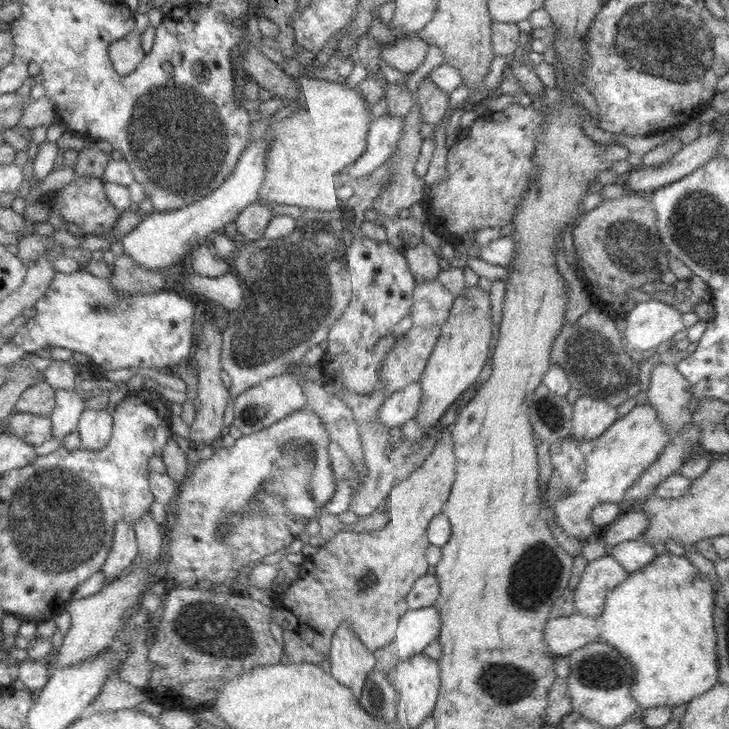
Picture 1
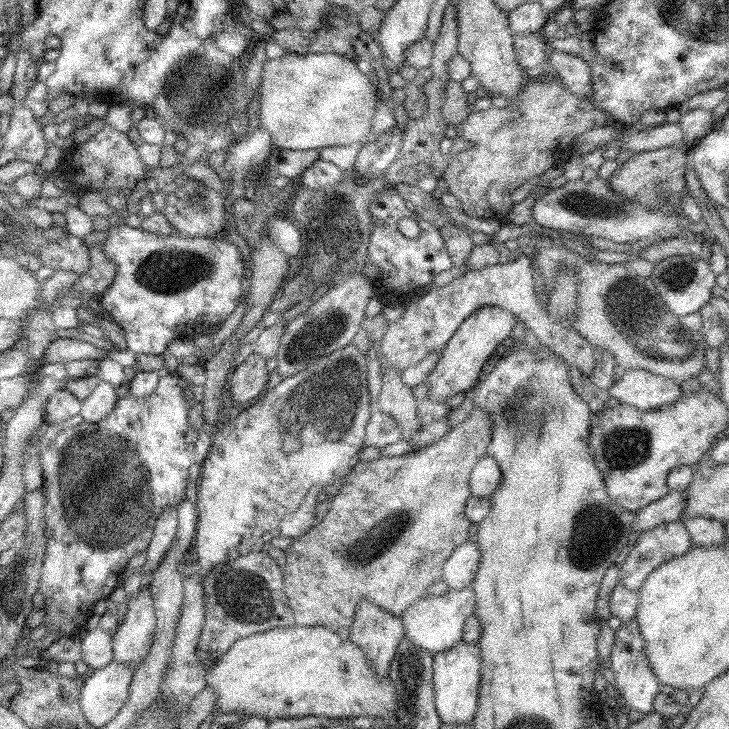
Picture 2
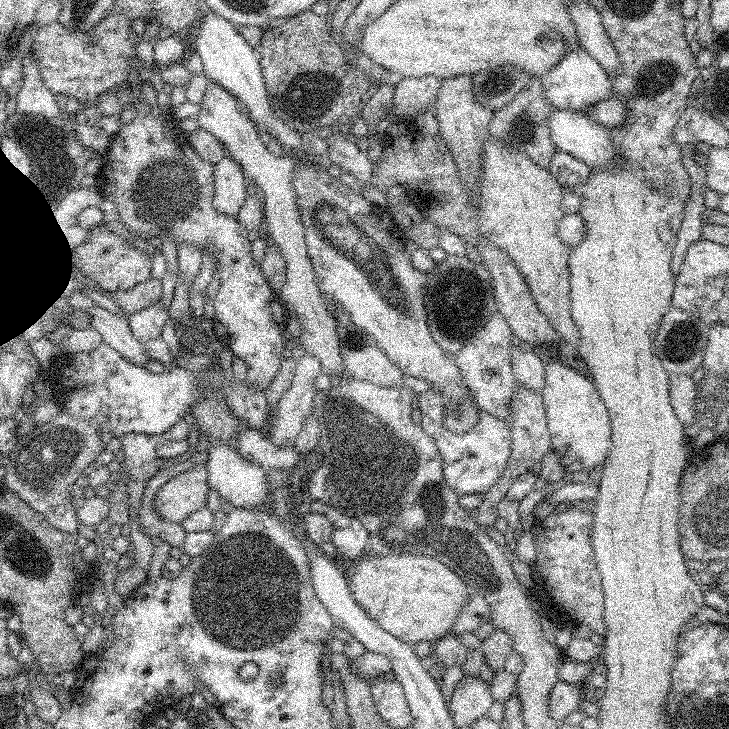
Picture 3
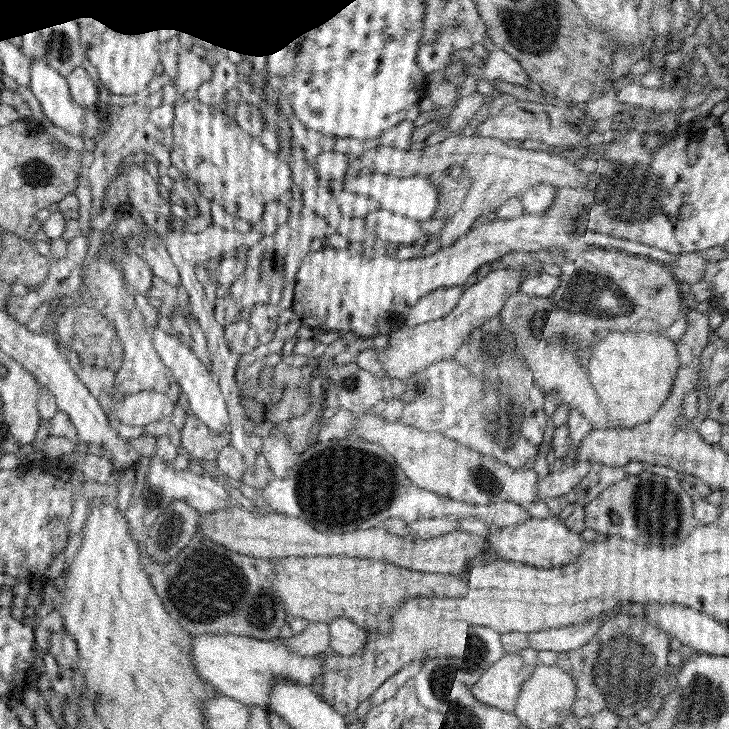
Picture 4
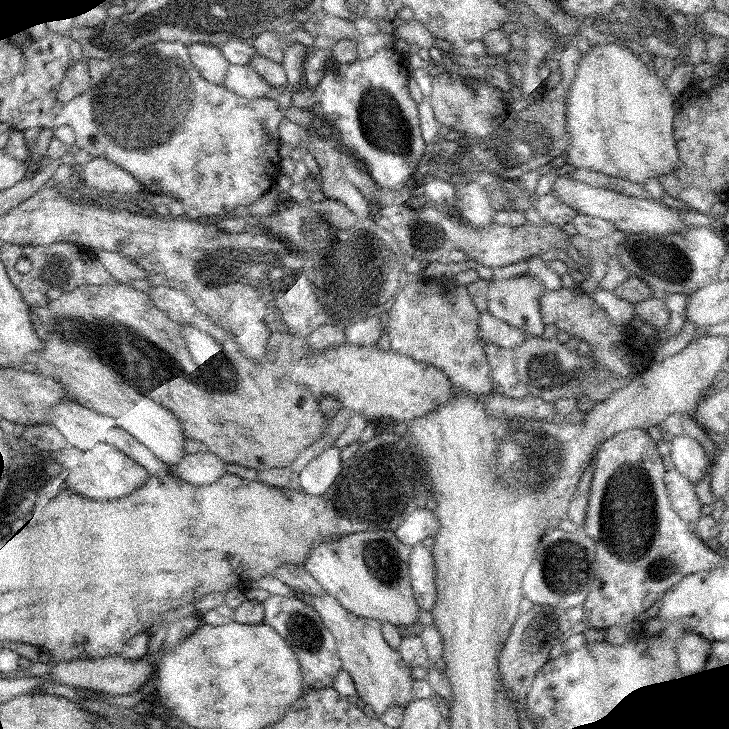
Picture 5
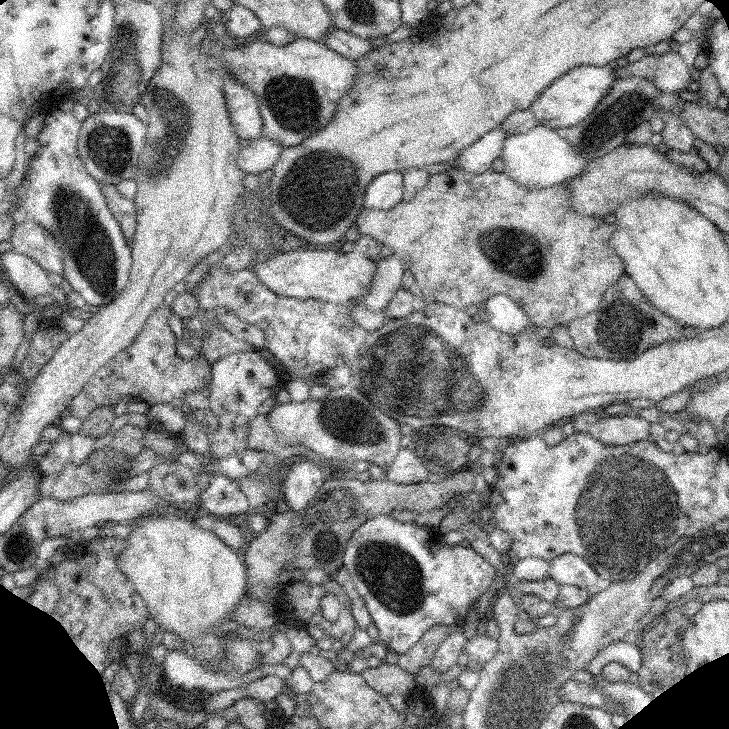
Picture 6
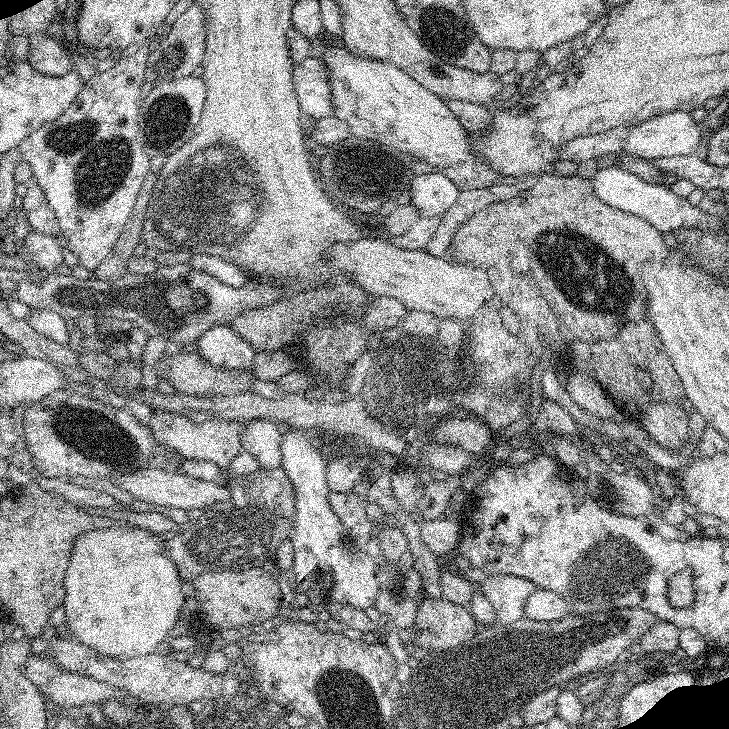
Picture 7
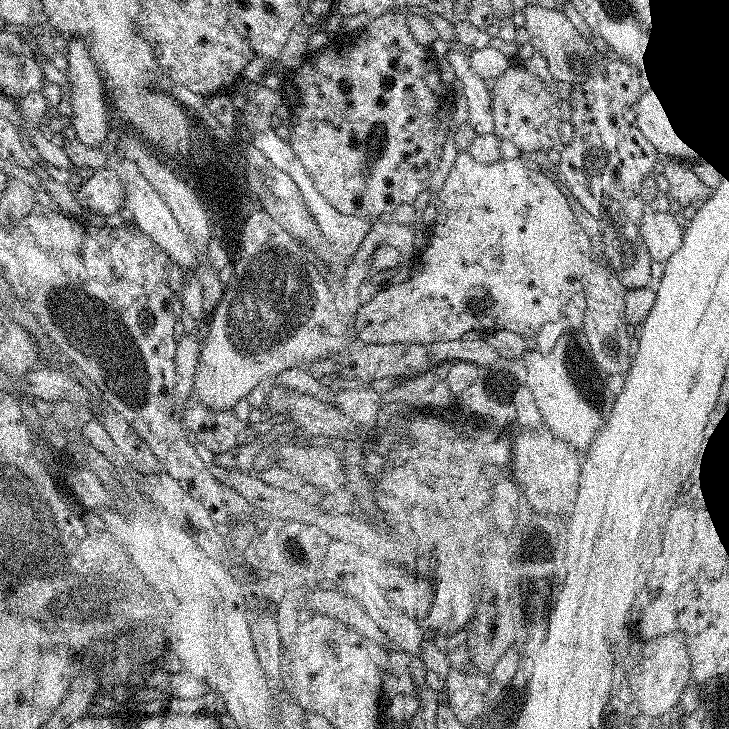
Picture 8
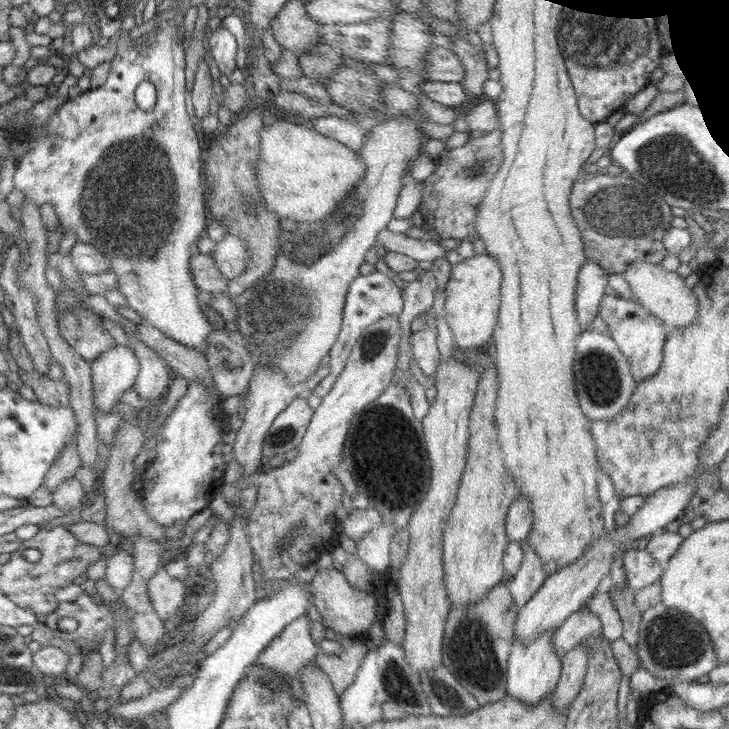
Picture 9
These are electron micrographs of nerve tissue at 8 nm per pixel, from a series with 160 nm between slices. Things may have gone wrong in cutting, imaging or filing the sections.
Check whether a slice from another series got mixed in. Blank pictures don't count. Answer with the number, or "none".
8

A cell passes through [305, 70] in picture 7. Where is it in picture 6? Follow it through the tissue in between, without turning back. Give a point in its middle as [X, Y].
[247, 121]

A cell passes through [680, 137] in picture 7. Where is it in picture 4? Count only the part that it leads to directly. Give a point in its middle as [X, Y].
[240, 669]

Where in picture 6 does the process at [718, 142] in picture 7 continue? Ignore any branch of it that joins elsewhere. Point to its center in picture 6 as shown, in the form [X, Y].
[678, 137]

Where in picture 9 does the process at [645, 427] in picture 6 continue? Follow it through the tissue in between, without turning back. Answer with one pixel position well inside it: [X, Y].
[165, 592]

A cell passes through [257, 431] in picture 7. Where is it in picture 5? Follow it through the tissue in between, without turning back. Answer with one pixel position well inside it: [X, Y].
[471, 202]

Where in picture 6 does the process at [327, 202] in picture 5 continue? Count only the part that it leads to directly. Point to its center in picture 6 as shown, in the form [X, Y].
[408, 468]

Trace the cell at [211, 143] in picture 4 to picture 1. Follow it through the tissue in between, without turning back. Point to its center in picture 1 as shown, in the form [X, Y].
[34, 430]

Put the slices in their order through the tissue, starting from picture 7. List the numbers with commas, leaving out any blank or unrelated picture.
7, 5, 6, 2, 1, 3, 9, 4

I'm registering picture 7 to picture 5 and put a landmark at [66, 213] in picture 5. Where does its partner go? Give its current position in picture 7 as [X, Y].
[646, 452]

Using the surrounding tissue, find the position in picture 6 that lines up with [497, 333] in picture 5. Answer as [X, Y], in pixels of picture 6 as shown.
[250, 340]

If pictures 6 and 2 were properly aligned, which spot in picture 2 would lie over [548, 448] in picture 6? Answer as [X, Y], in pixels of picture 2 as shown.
[190, 472]

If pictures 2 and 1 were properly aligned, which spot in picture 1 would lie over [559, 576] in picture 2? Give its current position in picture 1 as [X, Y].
[502, 619]

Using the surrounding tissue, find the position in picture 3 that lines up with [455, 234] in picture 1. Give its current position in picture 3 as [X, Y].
[554, 504]

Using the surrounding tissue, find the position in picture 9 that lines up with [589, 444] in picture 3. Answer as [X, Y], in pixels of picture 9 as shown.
[477, 290]

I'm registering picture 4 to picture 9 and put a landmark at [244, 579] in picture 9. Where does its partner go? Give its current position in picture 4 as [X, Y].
[221, 354]

